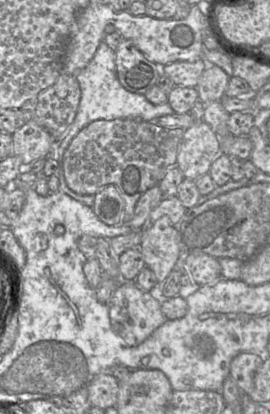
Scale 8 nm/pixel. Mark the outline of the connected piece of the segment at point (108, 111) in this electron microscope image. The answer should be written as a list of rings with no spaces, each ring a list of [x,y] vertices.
[[[104,40],[87,66],[78,71],[75,77],[81,89],[81,98],[75,119],[63,137],[55,141],[53,152],[47,158],[53,158],[59,162],[72,139],[94,121],[132,119],[153,122],[161,116],[174,113],[167,102],[159,105],[152,104],[144,95],[130,92],[122,86],[116,73],[115,51]]]

